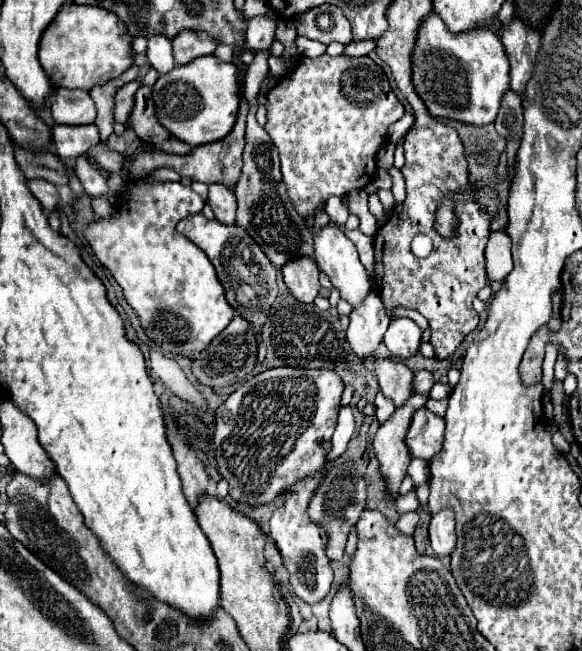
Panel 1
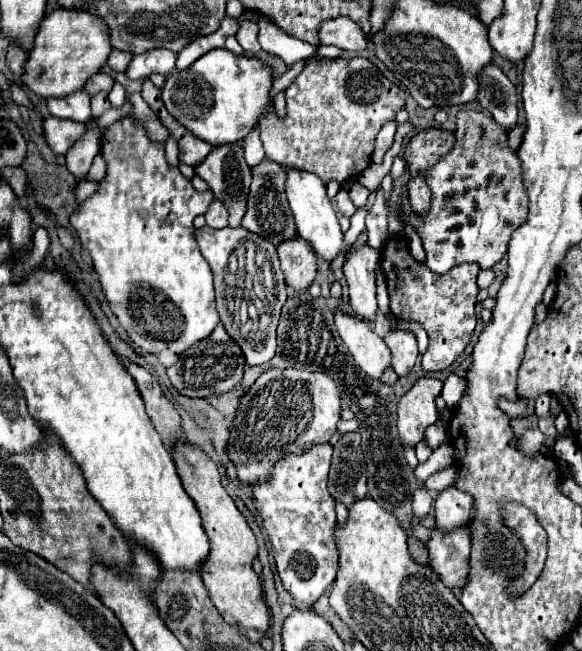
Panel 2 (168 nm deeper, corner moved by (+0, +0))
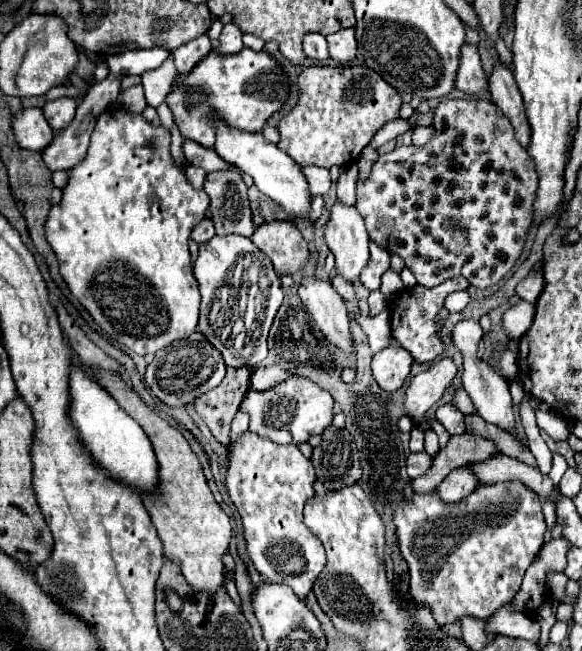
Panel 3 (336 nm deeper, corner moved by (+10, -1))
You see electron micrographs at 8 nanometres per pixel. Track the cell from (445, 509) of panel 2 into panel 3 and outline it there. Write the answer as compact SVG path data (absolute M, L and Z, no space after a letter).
M469 466L457 468L453 472L447 474L447 478L439 484L439 496L445 502L459 502L461 498L469 496L469 492L473 492L477 488L477 476Z

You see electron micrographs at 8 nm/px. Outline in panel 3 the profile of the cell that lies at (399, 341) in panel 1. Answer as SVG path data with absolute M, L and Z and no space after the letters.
M387 346L373 356L373 362L371 362L373 378L381 390L395 392L403 386L405 378L409 376L411 364L413 364L413 358L407 350L403 350L401 346Z

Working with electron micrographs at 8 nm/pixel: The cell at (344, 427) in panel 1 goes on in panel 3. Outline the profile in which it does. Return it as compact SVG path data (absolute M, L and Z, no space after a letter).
M247 430L231 446L225 486L227 486L231 502L235 504L241 516L245 552L251 558L257 572L261 574L261 578L265 578L267 582L291 586L299 598L305 598L309 594L319 572L325 568L325 548L321 540L315 534L311 534L311 530L303 524L303 506L313 494L313 480L315 480L313 464L309 458L305 458L299 452L295 444L281 446L281 444L271 442L269 438L261 438Z

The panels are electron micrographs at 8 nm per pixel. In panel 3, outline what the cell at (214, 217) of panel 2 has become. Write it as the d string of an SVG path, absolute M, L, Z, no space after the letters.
M205 218L205 220L201 220L201 222L193 228L193 232L191 232L191 240L197 242L197 244L205 244L205 242L209 242L209 238L213 238L213 234L215 234L215 230L213 230L213 222Z

